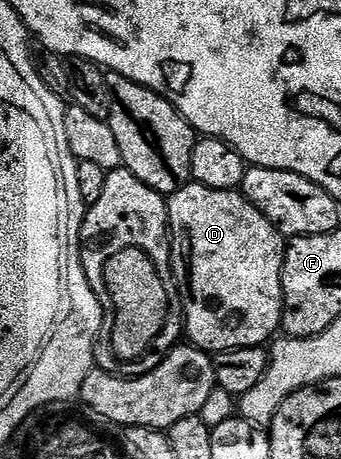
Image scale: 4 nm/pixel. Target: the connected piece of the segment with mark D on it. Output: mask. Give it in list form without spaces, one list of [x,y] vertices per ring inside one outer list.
[[[196,182],[185,184],[168,197],[172,282],[181,297],[183,332],[188,343],[202,352],[216,354],[236,348],[260,348],[278,335],[283,311],[281,271],[286,237],[240,191],[215,190]]]

